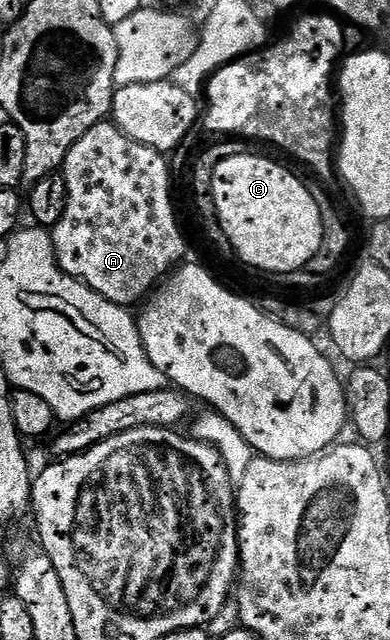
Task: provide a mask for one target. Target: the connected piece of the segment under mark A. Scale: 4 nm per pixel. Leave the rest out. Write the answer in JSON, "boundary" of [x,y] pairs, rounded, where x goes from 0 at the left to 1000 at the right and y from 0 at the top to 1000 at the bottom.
{"boundary":[[[267,188],[228,200],[228,206],[218,206],[218,213],[208,213],[208,219],[197,219],[197,225],[177,231],[177,244],[167,244],[162,252],[156,270],[167,275],[167,294],[177,294],[177,313],[167,313],[167,338],[156,338],[156,344],[146,344],[146,350],[128,355],[141,405],[151,408],[151,417],[164,428],[200,434],[231,453],[269,463],[269,469],[303,478],[336,481],[344,480],[344,472],[364,473],[477,405],[469,402],[479,397],[479,378],[469,373],[469,359],[459,355],[456,338],[449,336],[449,316],[438,311],[438,266],[418,247],[426,245],[410,236],[341,219],[310,198],[295,195],[292,189]]]}

